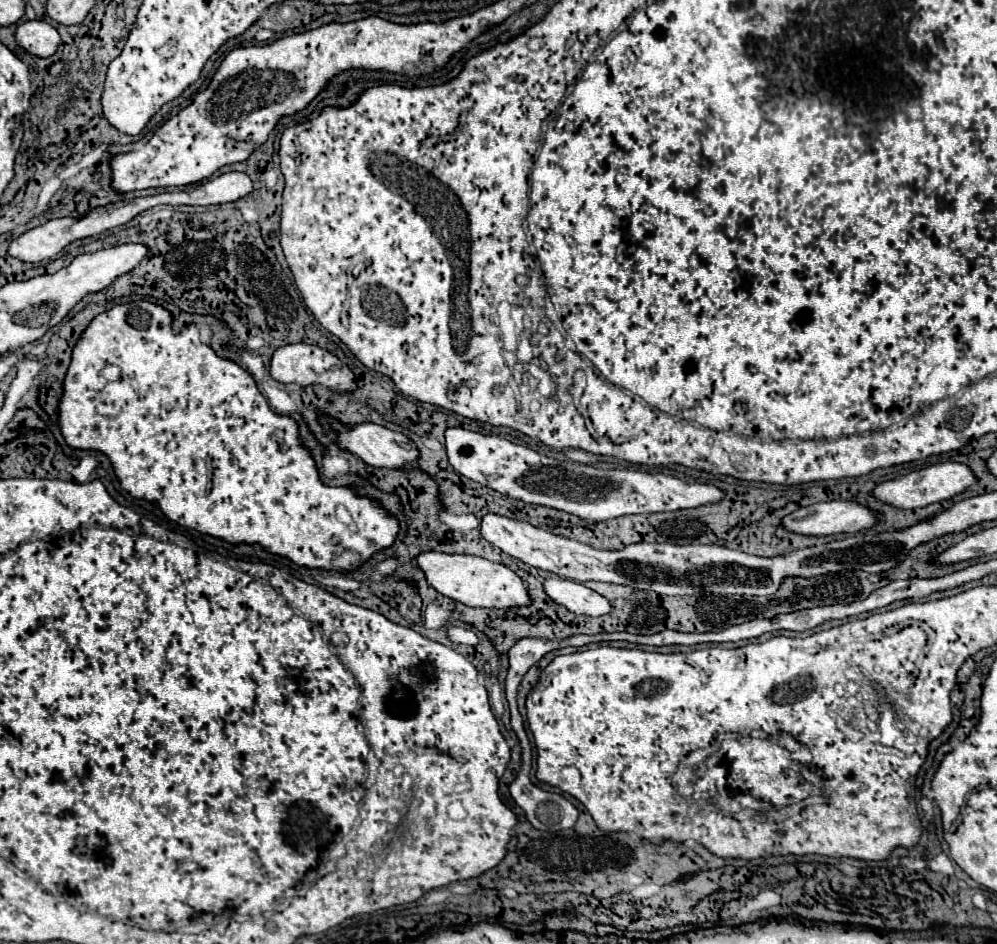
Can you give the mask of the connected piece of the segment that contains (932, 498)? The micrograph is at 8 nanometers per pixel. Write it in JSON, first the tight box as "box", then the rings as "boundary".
{"box":[873,462,975,510],"boundary":[[[941,462],[941,464],[927,466],[923,470],[909,472],[905,476],[899,476],[899,478],[893,478],[893,480],[887,480],[887,482],[881,482],[881,484],[875,486],[873,496],[879,502],[883,502],[883,504],[891,504],[891,506],[901,508],[901,510],[907,510],[907,508],[923,508],[927,504],[941,502],[941,500],[953,498],[955,494],[961,494],[973,482],[975,482],[975,476],[973,476],[973,472],[965,464]]]}

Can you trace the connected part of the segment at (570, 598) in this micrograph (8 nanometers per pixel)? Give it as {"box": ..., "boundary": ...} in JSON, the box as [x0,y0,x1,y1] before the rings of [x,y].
{"box":[545,576,611,616],"boundary":[[[551,576],[545,580],[545,592],[561,606],[583,616],[603,616],[611,612],[611,602],[581,582]]]}

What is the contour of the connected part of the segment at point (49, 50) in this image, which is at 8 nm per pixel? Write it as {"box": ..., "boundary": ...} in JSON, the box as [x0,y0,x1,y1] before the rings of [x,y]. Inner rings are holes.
{"box":[15,20,61,58],"boundary":[[[31,20],[31,22],[23,22],[17,28],[15,40],[21,48],[25,48],[27,52],[47,58],[51,54],[55,54],[61,38],[59,32],[47,24],[45,20]]]}

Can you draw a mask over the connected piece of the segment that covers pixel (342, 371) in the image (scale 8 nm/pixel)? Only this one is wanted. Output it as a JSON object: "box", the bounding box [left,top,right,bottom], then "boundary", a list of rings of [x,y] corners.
{"box":[271,344,357,392],"boundary":[[[289,344],[289,346],[283,346],[279,350],[275,350],[273,358],[271,358],[271,376],[277,380],[277,382],[283,382],[283,384],[299,384],[299,386],[313,386],[313,384],[321,384],[333,392],[355,392],[357,390],[357,382],[355,382],[355,374],[349,370],[349,368],[343,368],[343,362],[319,348],[319,346],[311,346],[311,344]]]}

